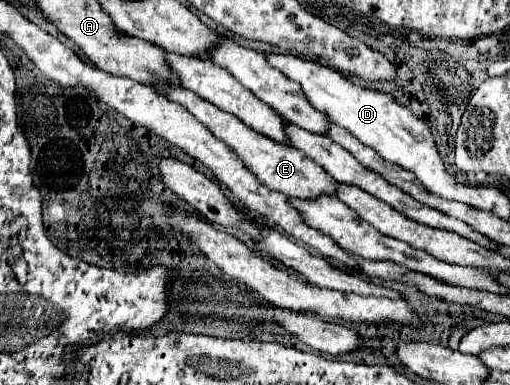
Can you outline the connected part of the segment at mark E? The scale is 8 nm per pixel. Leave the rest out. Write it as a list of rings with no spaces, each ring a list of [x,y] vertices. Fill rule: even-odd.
[[[166,83],[158,85],[160,91],[166,93],[172,101],[184,105],[200,123],[210,127],[210,131],[224,141],[230,149],[238,153],[238,157],[248,165],[248,169],[270,189],[286,193],[296,199],[316,199],[320,195],[336,195],[336,179],[328,175],[320,165],[316,165],[304,151],[298,151],[296,147],[280,147],[280,143],[272,143],[272,139],[264,139],[264,135],[256,135],[256,131],[248,131],[244,123],[238,123],[238,119],[232,119],[232,115],[220,111],[218,107],[212,107],[212,103],[204,103],[198,95],[192,95],[192,91],[182,87],[168,87]]]

